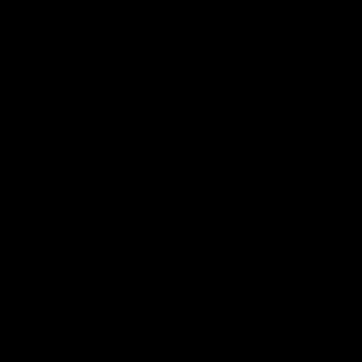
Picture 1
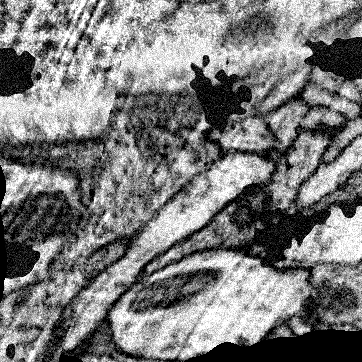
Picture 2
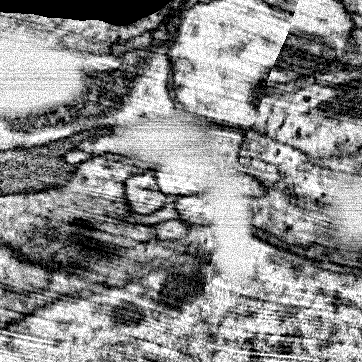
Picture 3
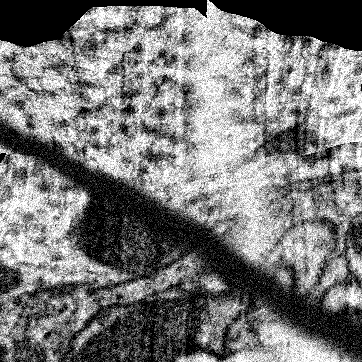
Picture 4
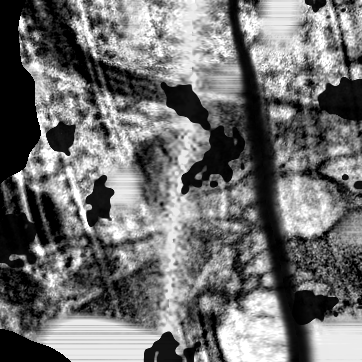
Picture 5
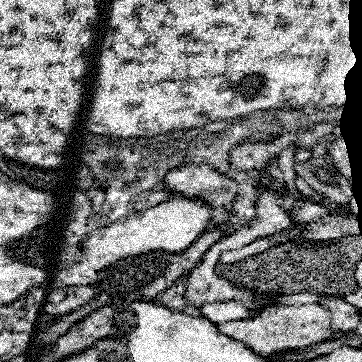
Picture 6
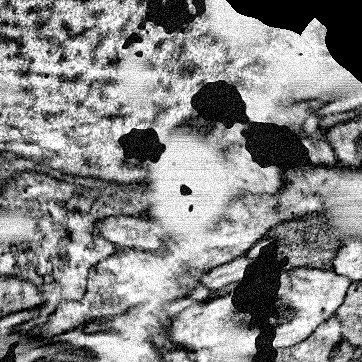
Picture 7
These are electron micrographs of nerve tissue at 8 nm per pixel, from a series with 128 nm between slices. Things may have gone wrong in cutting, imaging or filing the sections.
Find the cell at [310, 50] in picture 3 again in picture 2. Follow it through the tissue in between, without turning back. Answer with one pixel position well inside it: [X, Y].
[188, 307]

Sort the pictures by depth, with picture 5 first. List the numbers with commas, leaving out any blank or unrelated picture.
5, 4, 6, 2, 7, 3

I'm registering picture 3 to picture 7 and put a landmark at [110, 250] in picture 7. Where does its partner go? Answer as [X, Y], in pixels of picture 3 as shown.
[193, 195]

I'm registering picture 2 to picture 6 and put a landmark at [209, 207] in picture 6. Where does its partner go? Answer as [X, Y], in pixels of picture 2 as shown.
[288, 148]

